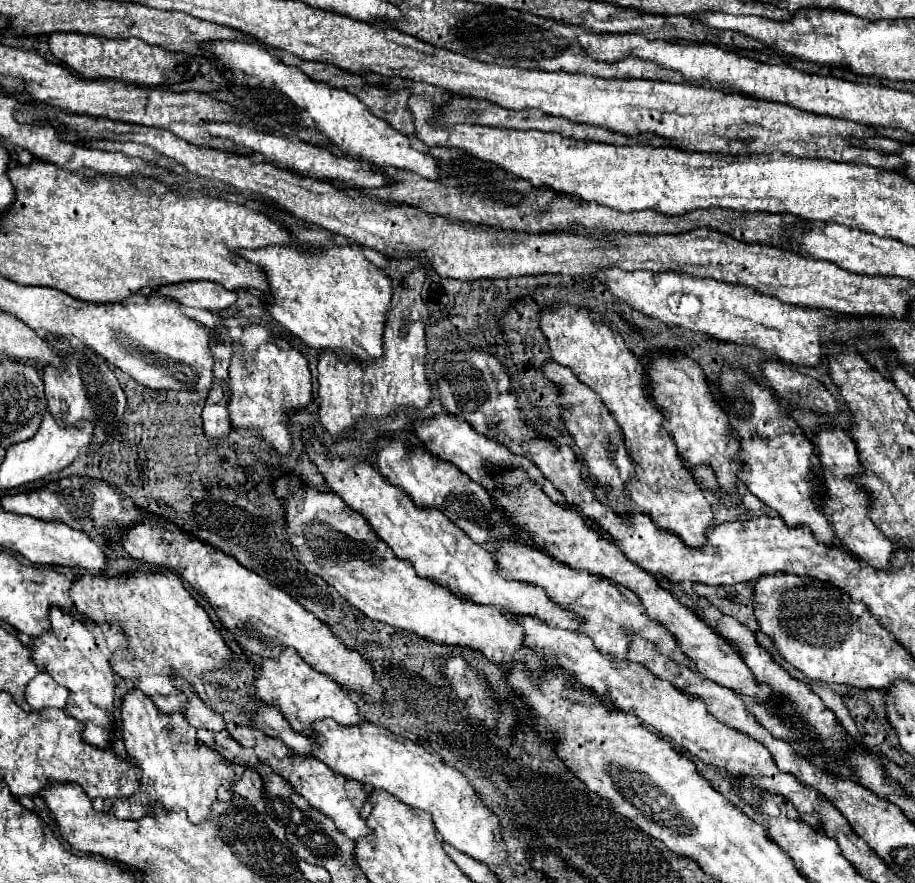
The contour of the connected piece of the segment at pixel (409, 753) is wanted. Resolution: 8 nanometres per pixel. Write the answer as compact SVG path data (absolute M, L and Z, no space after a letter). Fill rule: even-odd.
M320 720L316 730L322 734L322 738L314 742L314 756L330 766L336 774L358 780L360 784L374 786L378 790L386 790L410 808L428 812L444 842L468 854L470 858L488 866L506 862L508 850L502 840L500 820L488 806L482 804L480 796L462 772L442 762L436 754L430 754L424 746L396 736L378 724L366 722L360 726L344 728L334 720Z

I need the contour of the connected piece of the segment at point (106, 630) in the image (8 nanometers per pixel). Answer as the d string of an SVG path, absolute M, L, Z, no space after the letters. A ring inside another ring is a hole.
M58 608L50 612L52 632L46 632L34 638L36 648L32 650L32 660L62 686L70 690L72 700L68 700L66 712L84 724L82 738L84 742L96 748L110 748L110 724L114 708L114 672L110 658L116 652L126 650L126 636L108 623L92 624L90 620L76 620Z

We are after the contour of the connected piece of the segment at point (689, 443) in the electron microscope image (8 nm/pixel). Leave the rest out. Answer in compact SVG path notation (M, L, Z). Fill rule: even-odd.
M656 354L646 372L650 376L650 396L664 412L664 430L674 438L682 460L692 464L694 468L708 464L714 470L718 490L740 510L746 510L742 492L736 486L740 472L740 444L728 424L728 416L722 412L722 408L716 406L702 368L686 356L670 358Z

